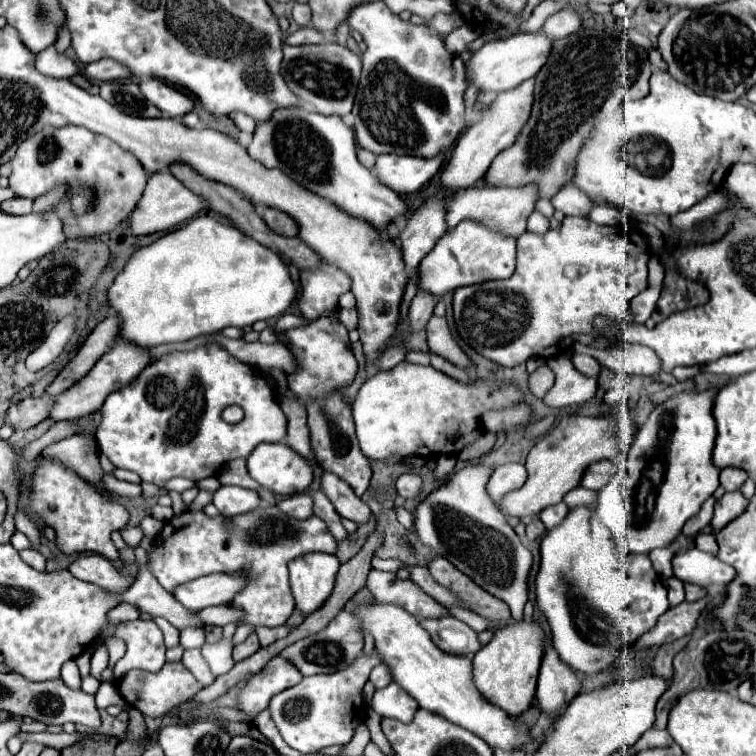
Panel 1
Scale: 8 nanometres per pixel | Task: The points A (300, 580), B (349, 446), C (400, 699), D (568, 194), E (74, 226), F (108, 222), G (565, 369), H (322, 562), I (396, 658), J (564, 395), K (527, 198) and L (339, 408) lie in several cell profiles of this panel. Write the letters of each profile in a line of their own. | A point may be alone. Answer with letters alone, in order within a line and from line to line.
A H
B L
C
D
E F
G J
I
K

